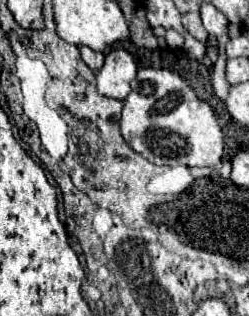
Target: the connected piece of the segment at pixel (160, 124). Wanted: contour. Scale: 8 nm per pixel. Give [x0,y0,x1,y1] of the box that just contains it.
[121,68,225,166]

